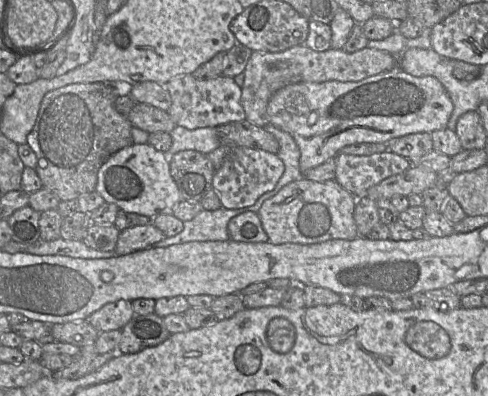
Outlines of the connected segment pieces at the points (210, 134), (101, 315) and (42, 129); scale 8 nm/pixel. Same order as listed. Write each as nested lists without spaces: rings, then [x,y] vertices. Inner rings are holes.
[[[177,125],[170,135],[172,146],[169,149],[169,155],[184,150],[195,150],[203,154],[209,154],[221,146],[216,127],[188,130]]]
[[[118,300],[107,303],[86,320],[99,332],[122,329],[135,315],[132,301]]]
[[[107,83],[70,84],[44,96],[34,128],[27,137],[27,144],[37,157],[35,171],[43,188],[55,194],[60,201],[77,200],[83,194],[94,192],[101,166],[121,149],[134,144],[131,136],[133,126],[115,108],[117,97],[115,89]]]

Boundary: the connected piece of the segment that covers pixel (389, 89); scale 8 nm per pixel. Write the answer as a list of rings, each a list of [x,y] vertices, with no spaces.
[[[398,66],[394,67],[393,69],[389,70],[389,71],[385,71],[382,72],[380,74],[374,75],[374,76],[370,76],[367,77],[363,80],[357,81],[357,82],[340,82],[340,81],[327,81],[327,82],[322,82],[322,83],[297,83],[297,84],[291,84],[288,86],[283,87],[282,89],[278,90],[269,100],[268,103],[268,107],[267,107],[267,115],[268,115],[268,121],[269,124],[275,126],[276,128],[279,128],[280,130],[287,132],[288,134],[290,134],[293,139],[295,140],[297,146],[299,147],[301,156],[300,156],[300,171],[301,171],[301,178],[302,174],[304,172],[306,172],[309,169],[312,169],[314,167],[317,167],[327,161],[329,161],[330,159],[333,159],[336,155],[338,155],[340,149],[346,147],[346,146],[350,146],[353,144],[360,144],[360,143],[385,143],[390,139],[393,138],[398,138],[398,137],[402,137],[408,134],[414,134],[414,133],[432,133],[434,131],[437,130],[442,130],[445,129],[447,127],[448,121],[452,115],[453,112],[453,103],[451,98],[449,97],[446,89],[444,88],[444,86],[439,82],[439,80],[437,80],[435,77],[433,76],[423,76],[423,77],[415,77],[410,75],[409,73],[404,72],[402,69],[400,69]]]

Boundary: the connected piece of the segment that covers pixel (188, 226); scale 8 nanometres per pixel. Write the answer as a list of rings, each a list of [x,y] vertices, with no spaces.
[[[273,190],[264,193],[255,204],[238,209],[227,209],[223,206],[215,211],[202,210],[192,220],[184,222],[183,230],[172,237],[166,237],[152,247],[167,247],[191,241],[227,241],[230,238],[228,232],[229,221],[244,212],[258,213],[262,204],[275,196]]]

